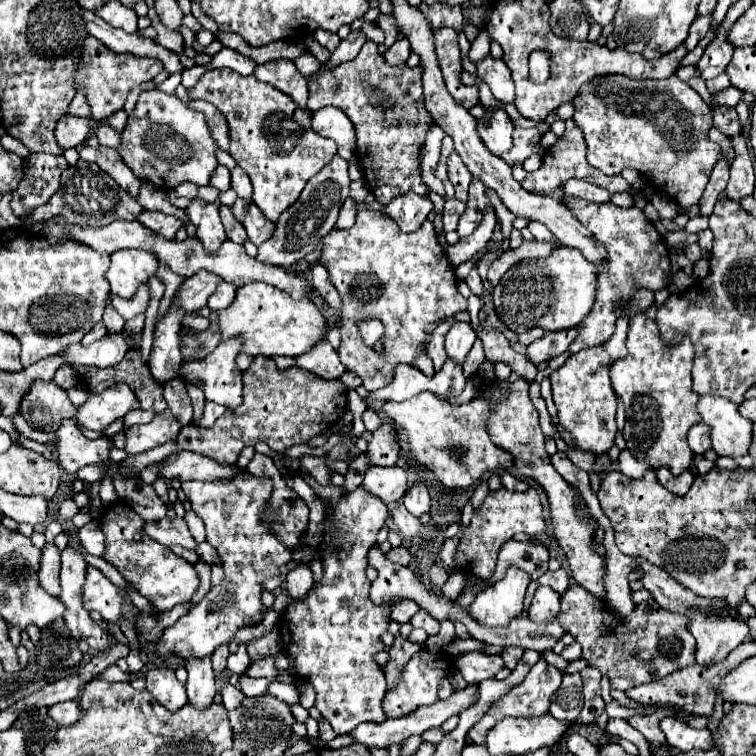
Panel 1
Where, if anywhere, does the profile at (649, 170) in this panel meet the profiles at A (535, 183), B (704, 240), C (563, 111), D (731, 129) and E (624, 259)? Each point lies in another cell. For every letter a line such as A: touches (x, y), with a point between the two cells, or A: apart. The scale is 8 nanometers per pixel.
A: touches (586, 153)
B: apart
C: touches (574, 108)
D: touches (712, 117)
E: apart

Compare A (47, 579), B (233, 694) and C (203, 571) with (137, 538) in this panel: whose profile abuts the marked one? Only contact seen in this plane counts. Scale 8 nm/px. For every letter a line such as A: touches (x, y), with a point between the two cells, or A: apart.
A: apart
B: apart
C: touches (198, 582)

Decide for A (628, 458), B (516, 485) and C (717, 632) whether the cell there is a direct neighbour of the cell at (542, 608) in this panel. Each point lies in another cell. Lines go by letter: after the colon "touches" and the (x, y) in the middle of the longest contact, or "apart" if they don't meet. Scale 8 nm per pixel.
A: apart
B: apart
C: apart

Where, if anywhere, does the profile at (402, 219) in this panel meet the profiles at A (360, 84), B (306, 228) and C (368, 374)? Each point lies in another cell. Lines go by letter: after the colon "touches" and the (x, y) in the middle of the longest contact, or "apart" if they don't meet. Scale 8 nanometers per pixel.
A: touches (406, 193)
B: apart
C: touches (398, 225)

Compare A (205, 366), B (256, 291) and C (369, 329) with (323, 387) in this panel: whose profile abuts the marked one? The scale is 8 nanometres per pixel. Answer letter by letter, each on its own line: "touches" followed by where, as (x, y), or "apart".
A: touches (242, 393)
B: touches (262, 356)
C: apart

